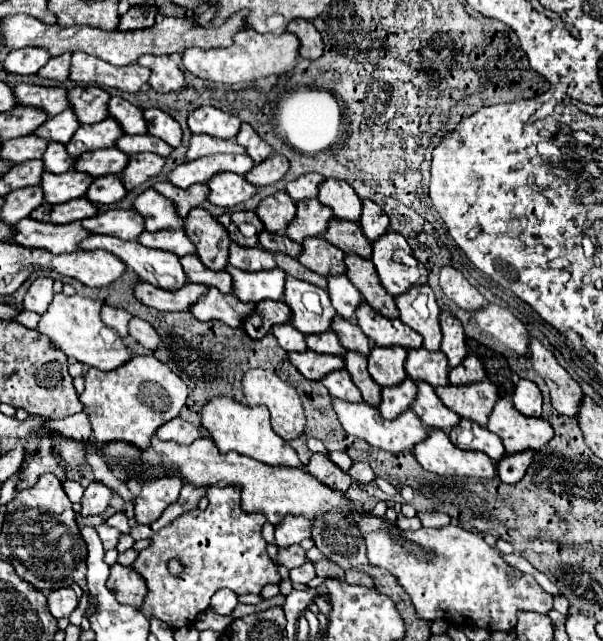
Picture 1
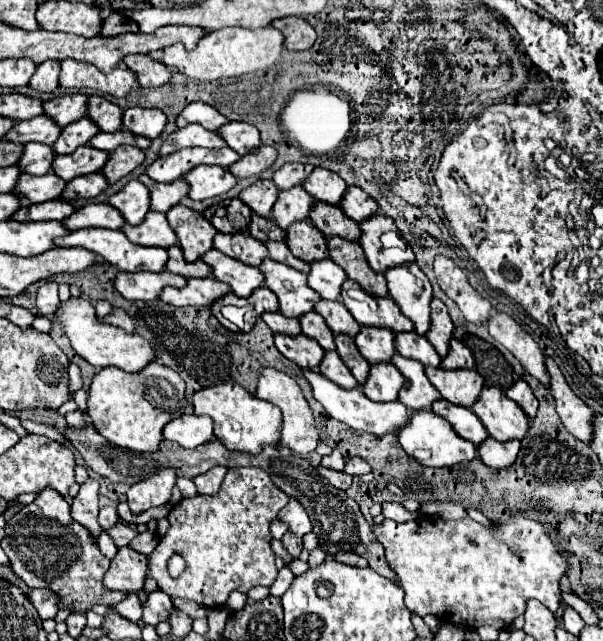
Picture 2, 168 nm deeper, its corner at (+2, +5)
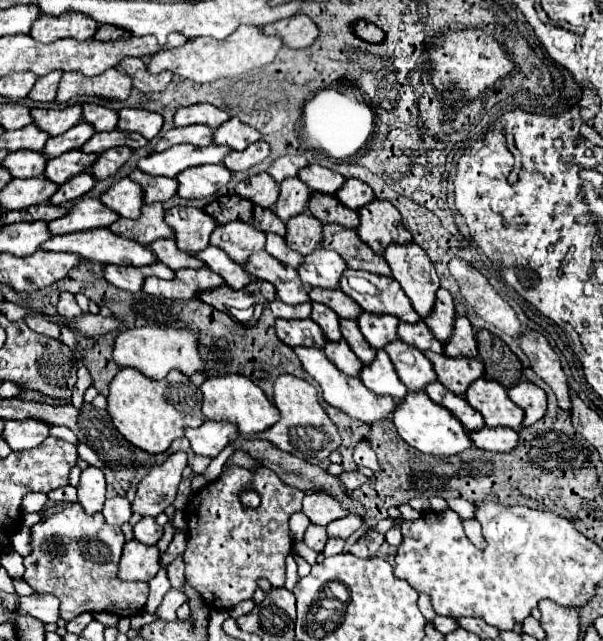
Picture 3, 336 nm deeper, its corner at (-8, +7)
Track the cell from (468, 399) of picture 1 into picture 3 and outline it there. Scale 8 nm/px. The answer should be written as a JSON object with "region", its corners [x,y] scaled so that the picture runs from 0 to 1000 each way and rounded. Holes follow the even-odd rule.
{"region":[[[706,548],[703,551],[726,585],[726,594],[746,607],[756,616],[769,616],[779,598],[796,591],[803,585],[803,569],[796,560],[773,560],[773,557],[740,557],[740,554],[723,554]]]}

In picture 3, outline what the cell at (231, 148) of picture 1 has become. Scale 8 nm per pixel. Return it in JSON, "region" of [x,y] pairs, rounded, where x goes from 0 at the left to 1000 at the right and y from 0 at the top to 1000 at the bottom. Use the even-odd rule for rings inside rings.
{"region":[[[312,195],[312,198],[289,198],[279,207],[269,211],[269,217],[259,226],[259,236],[269,239],[275,232],[282,232],[285,226],[295,223],[315,223],[325,229],[338,229],[338,226],[352,226],[355,214],[352,214],[352,201],[342,195]]]}

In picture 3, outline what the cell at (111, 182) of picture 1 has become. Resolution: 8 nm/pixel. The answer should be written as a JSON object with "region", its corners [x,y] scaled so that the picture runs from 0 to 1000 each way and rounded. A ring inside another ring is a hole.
{"region":[[[133,270],[133,273],[119,276],[116,282],[109,282],[109,285],[96,295],[96,301],[90,301],[86,317],[90,317],[90,320],[103,320],[103,317],[109,317],[109,314],[133,310],[133,307],[139,307],[139,304],[156,292],[156,285],[159,285],[159,279],[149,276],[149,270]]]}

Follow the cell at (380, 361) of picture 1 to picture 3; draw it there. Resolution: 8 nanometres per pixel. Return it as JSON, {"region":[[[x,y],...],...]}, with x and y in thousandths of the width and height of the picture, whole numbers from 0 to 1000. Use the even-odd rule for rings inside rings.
{"region":[[[600,488],[594,495],[594,510],[607,532],[620,544],[633,544],[633,538],[657,532],[660,529],[660,498],[653,491],[617,491],[617,488]]]}

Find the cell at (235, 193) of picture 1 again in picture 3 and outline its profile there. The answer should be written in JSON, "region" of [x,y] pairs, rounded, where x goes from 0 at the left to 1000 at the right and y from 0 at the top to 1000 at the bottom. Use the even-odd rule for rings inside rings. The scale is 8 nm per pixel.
{"region":[[[335,257],[308,264],[292,276],[292,282],[299,285],[295,304],[305,310],[338,310],[355,304],[381,279],[385,267],[378,267],[371,257]]]}

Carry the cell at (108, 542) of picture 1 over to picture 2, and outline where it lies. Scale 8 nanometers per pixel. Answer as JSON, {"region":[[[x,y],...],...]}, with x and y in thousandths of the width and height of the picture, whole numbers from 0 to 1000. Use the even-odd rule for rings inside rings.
{"region":[[[196,816],[192,822],[179,825],[179,832],[186,835],[192,853],[209,853],[229,835],[229,825],[216,822],[216,819],[206,819],[206,816]]]}

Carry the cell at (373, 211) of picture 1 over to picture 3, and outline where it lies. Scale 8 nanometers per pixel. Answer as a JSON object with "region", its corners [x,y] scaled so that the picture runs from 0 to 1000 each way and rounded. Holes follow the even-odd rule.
{"region":[[[574,279],[574,285],[567,289],[567,295],[557,301],[557,307],[580,326],[594,329],[604,320],[610,320],[614,314],[620,314],[620,298],[614,295],[614,289],[594,282],[594,279]]]}

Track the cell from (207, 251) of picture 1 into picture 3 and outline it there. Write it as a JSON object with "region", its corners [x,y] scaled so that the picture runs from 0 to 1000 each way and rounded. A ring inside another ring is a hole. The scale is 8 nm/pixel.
{"region":[[[285,323],[275,329],[275,348],[289,357],[295,388],[315,398],[342,388],[358,345],[325,323]]]}

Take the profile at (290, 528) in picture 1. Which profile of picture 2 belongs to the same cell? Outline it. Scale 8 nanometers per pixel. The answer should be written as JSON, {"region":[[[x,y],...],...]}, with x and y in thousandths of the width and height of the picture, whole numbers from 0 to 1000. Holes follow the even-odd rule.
{"region":[[[481,778],[478,782],[478,788],[464,797],[461,810],[474,813],[481,819],[481,828],[488,835],[498,835],[501,838],[501,835],[507,835],[507,832],[517,828],[517,813],[514,813],[507,794],[501,791],[501,785],[494,785],[491,778]]]}

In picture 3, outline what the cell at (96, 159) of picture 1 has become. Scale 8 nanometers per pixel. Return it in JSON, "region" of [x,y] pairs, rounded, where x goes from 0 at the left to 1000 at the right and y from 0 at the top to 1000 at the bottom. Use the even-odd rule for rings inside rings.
{"region":[[[113,236],[100,245],[90,245],[80,251],[76,257],[76,276],[83,282],[93,282],[96,289],[103,289],[106,282],[116,282],[123,273],[139,270],[149,264],[149,257],[156,257],[156,251],[163,248],[159,239],[139,239],[139,236]]]}

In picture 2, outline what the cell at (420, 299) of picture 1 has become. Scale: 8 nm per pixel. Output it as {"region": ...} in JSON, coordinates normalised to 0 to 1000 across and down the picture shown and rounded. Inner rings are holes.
{"region":[[[667,410],[640,420],[647,463],[663,476],[667,488],[687,504],[690,520],[706,523],[713,504],[716,445],[690,410]]]}

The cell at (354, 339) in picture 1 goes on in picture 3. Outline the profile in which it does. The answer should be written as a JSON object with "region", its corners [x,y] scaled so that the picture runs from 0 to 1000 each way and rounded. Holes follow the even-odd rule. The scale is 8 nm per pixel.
{"region":[[[521,448],[514,454],[514,466],[524,473],[537,473],[544,476],[551,485],[561,488],[564,498],[584,498],[590,501],[600,488],[600,482],[590,476],[590,470],[584,470],[574,457],[567,457],[567,451],[531,451]]]}

